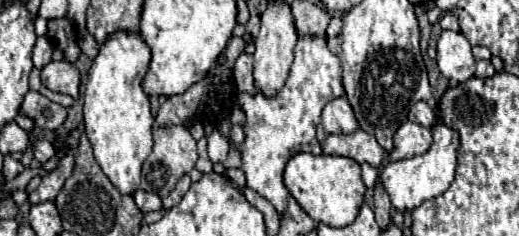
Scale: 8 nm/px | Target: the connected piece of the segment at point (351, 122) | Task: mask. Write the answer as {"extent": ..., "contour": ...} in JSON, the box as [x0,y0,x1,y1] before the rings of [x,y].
{"extent":[321,97,357,133],"contour":[[[337,97],[323,107],[321,123],[325,133],[351,133],[357,131],[357,119],[345,97]]]}

